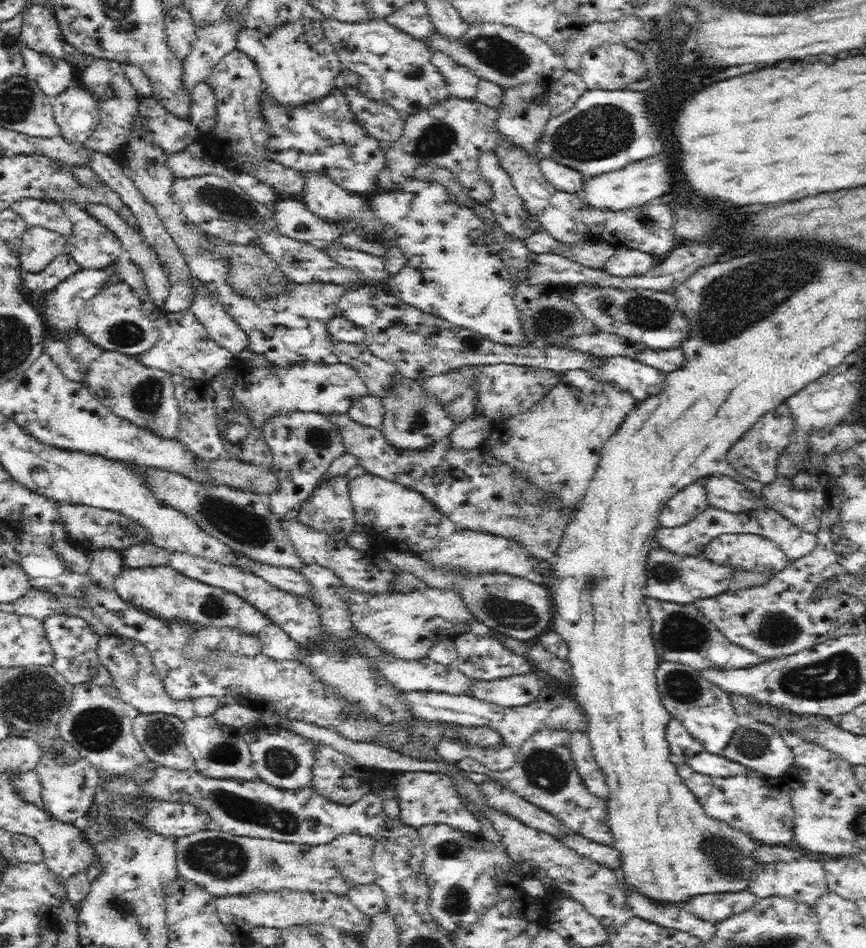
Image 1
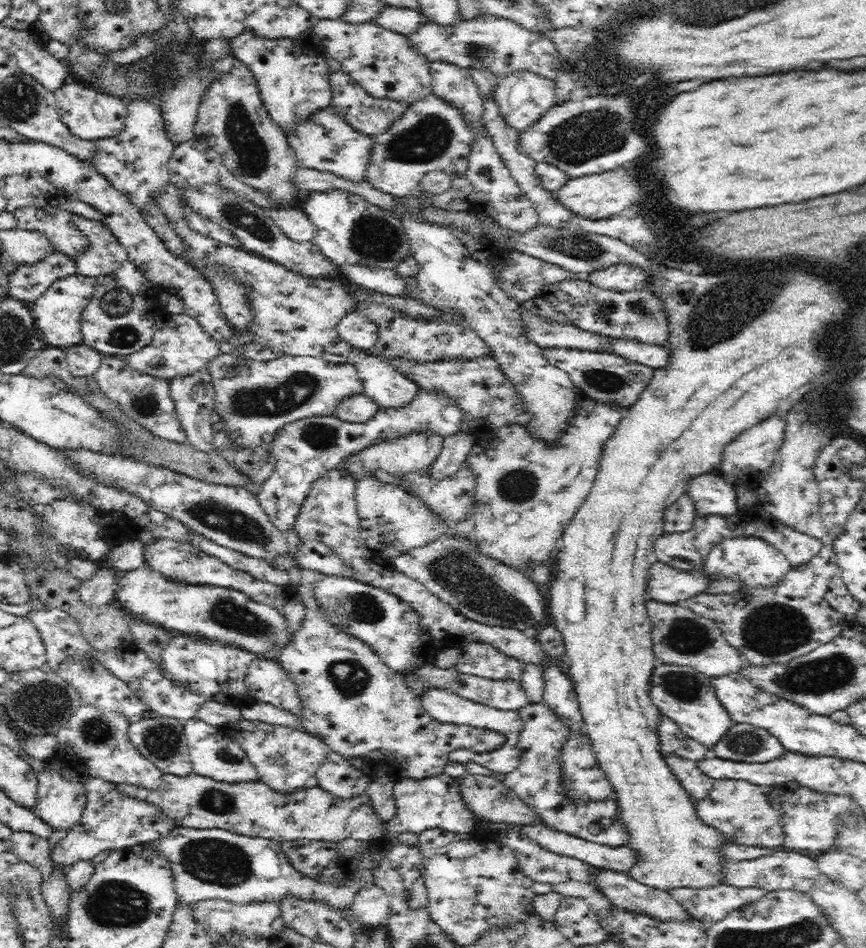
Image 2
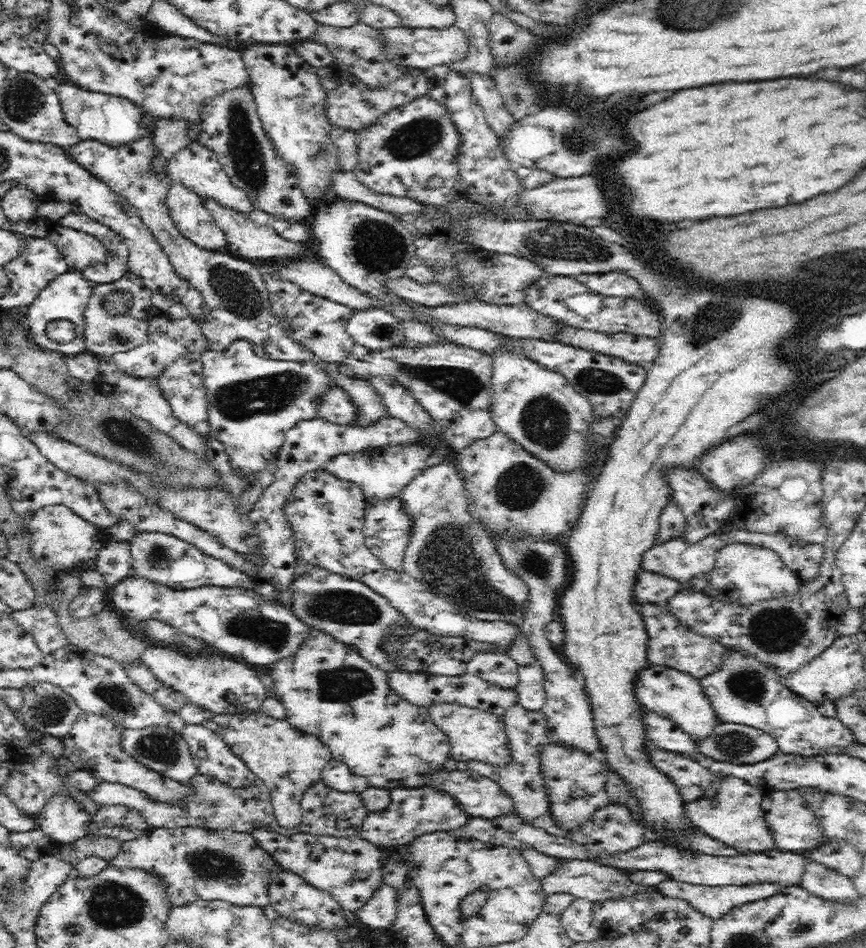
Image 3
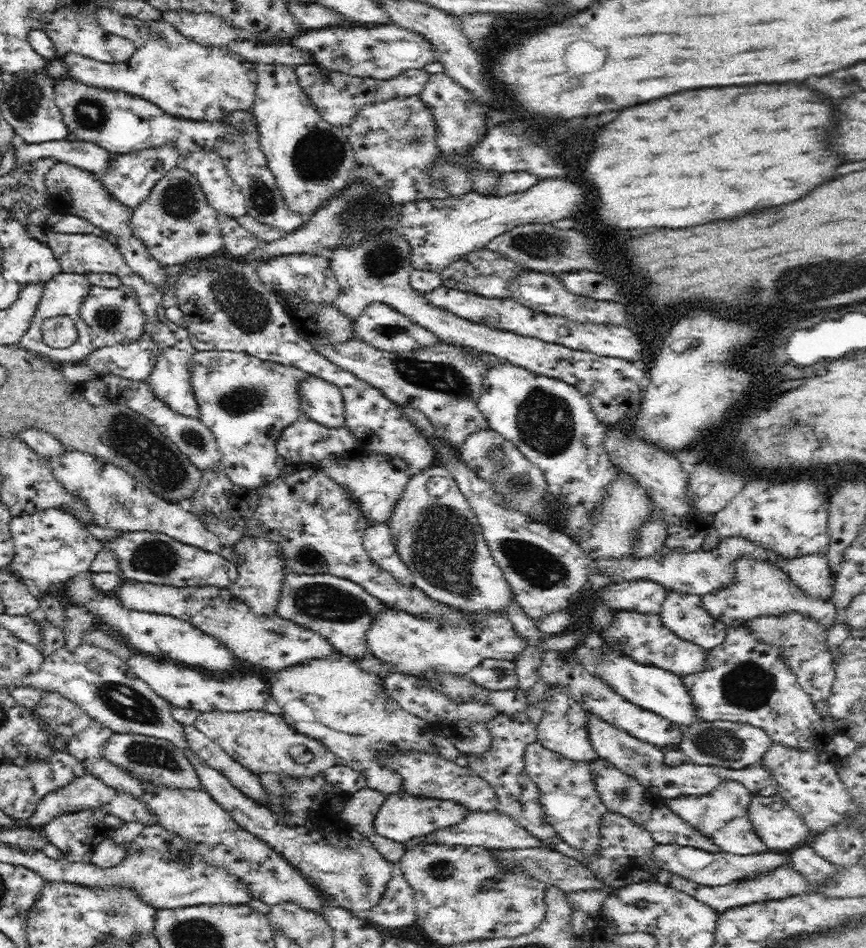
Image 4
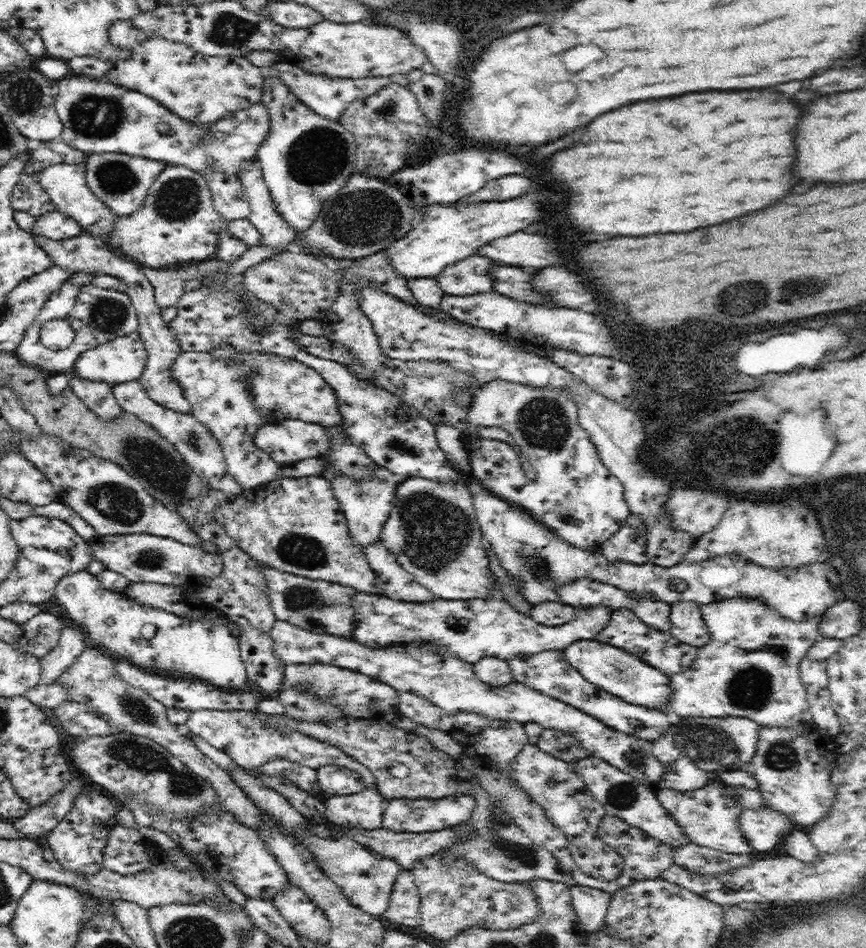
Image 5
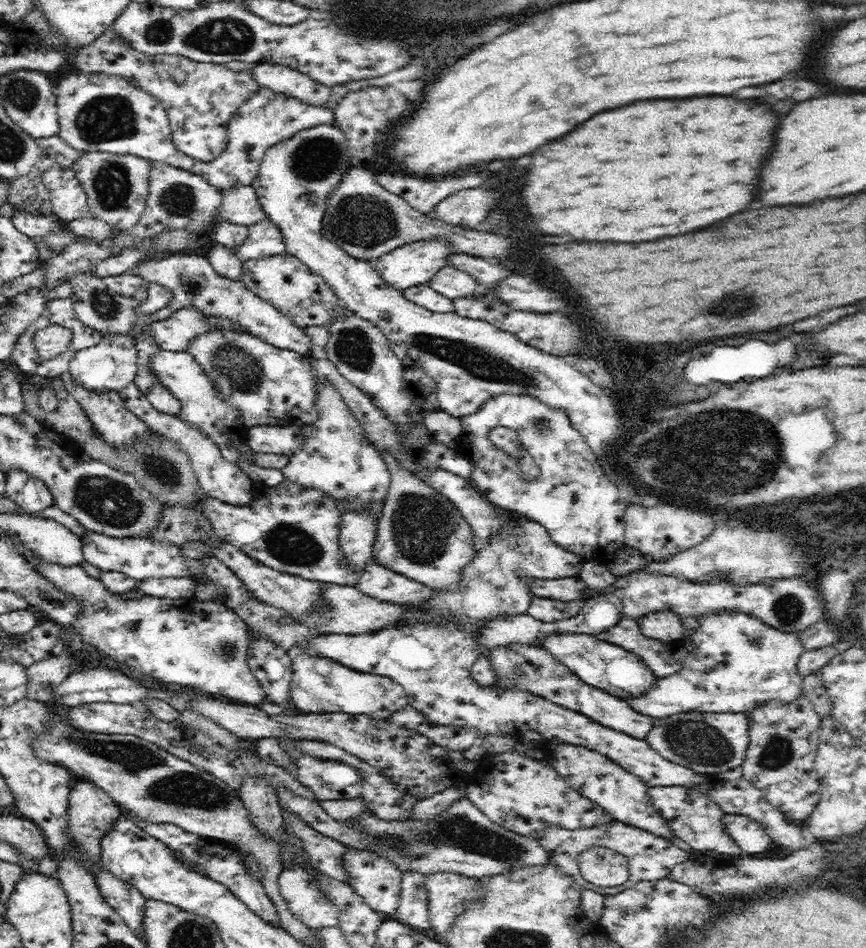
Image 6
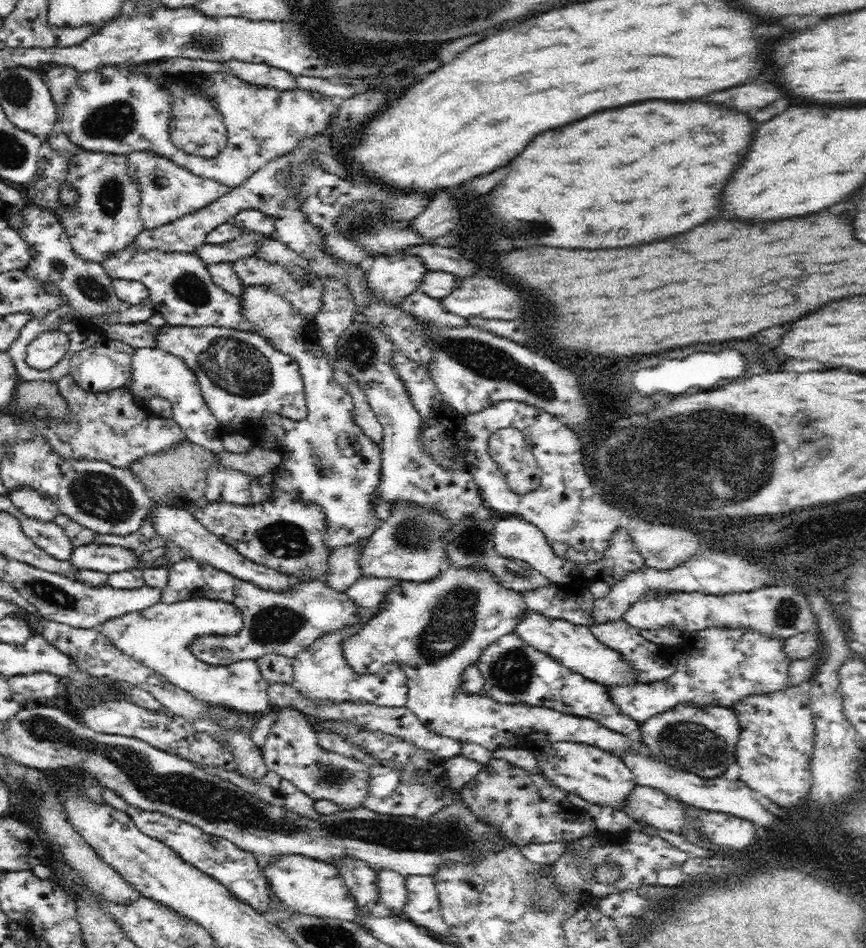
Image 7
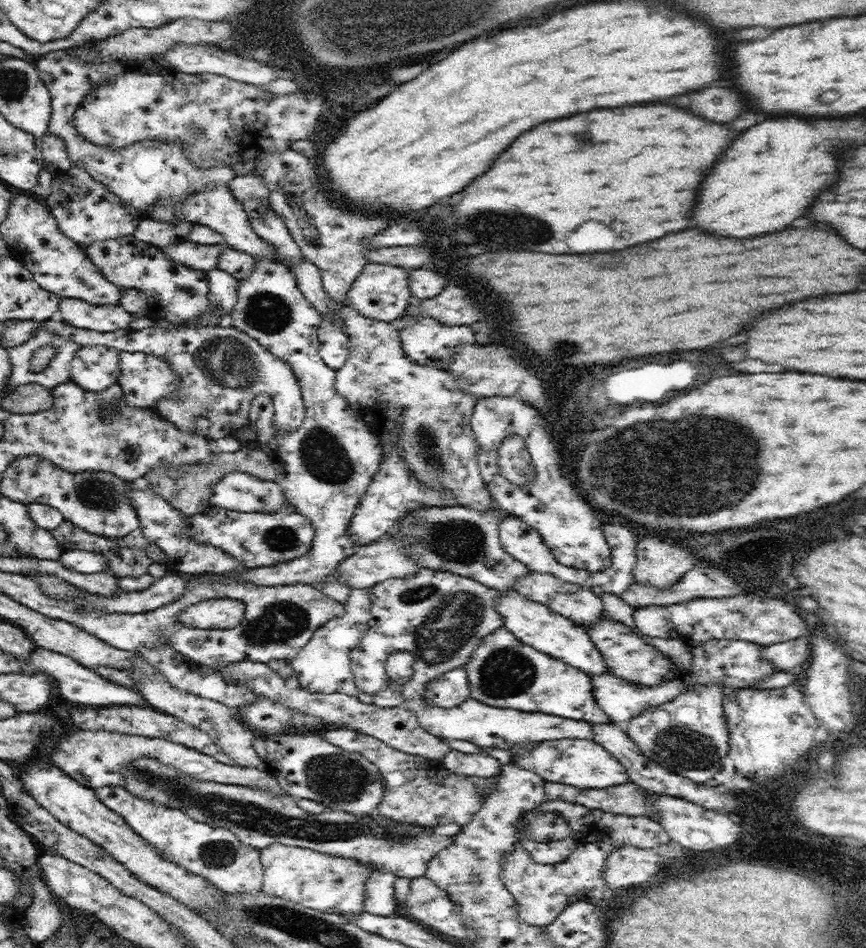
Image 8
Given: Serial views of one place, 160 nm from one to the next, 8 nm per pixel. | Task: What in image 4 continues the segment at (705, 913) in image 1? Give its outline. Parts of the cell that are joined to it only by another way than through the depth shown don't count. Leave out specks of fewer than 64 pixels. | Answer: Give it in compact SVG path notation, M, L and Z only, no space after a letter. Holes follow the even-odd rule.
M790 864L786 868L776 869L773 873L761 874L750 878L750 882L731 882L729 885L707 887L696 884L684 877L672 874L669 870L661 870L657 876L658 882L672 887L680 892L692 896L692 898L706 904L714 913L720 914L731 908L745 905L752 902L764 902L778 898L786 898L787 895L800 894L806 890L813 890L804 882L804 877L796 872L796 869Z

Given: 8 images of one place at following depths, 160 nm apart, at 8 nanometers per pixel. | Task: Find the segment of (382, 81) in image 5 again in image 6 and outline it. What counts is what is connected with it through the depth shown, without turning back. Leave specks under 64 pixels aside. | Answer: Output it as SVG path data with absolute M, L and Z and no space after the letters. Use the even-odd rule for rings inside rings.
M260 63L253 68L254 76L262 87L286 95L300 103L324 107L333 111L350 92L350 86L330 86L294 70L282 63Z

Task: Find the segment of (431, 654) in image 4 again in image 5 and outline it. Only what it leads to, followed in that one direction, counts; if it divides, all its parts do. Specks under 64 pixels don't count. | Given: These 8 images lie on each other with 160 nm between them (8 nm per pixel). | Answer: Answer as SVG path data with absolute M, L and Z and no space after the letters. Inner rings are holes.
M360 593L358 599L360 599L361 614L357 618L354 640L362 646L367 649L408 648L408 646L416 649L430 648L438 652L439 656L450 657L451 660L462 661L468 665L476 664L484 657L498 657L509 661L521 654L532 656L542 651L565 651L575 642L594 640L598 631L602 630L602 626L606 626L611 616L611 611L604 606L592 606L589 609L578 609L576 617L565 625L549 627L539 625L532 618L521 616L501 596L472 601L447 601L434 598L424 602L408 602L388 596L372 597L369 594Z

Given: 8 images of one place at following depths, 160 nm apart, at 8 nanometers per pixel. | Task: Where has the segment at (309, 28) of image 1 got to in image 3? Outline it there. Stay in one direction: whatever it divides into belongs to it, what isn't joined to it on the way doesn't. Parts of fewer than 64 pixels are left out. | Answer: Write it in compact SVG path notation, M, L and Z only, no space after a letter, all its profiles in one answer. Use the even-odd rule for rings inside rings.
M288 41L284 43L268 43L268 42L253 42L251 44L246 44L242 51L239 52L240 57L242 58L243 64L246 67L248 73L248 82L253 92L259 117L262 120L262 125L266 130L266 135L273 139L274 146L277 147L277 151L285 158L286 162L292 162L294 166L297 167L297 171L301 177L301 185L302 188L305 190L306 196L309 198L311 203L314 200L318 199L321 194L327 195L327 187L328 187L328 179L326 179L326 174L335 168L334 166L334 145L327 144L327 132L332 128L331 123L329 122L329 115L327 114L327 102L329 101L329 94L326 92L324 85L322 84L321 78L318 76L317 69L308 61L306 61L306 56L302 55L302 52L298 51L300 45L306 42L301 41L300 43L294 41Z

